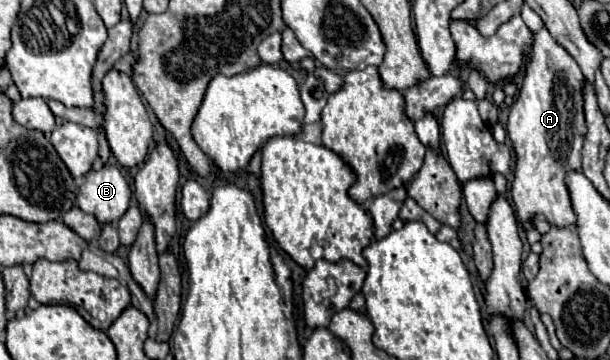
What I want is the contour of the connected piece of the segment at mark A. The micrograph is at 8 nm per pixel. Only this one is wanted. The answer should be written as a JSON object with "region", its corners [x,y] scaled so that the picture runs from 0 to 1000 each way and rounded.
{"region":[[[897,78],[877,89],[857,239],[831,339],[831,372],[844,417],[838,544],[857,639],[867,639],[867,611],[877,594],[893,600],[903,628],[936,628],[946,611],[933,561],[926,483],[933,472],[952,472],[952,394],[959,383],[952,239],[959,239],[959,217],[943,161],[907,117]]]}

